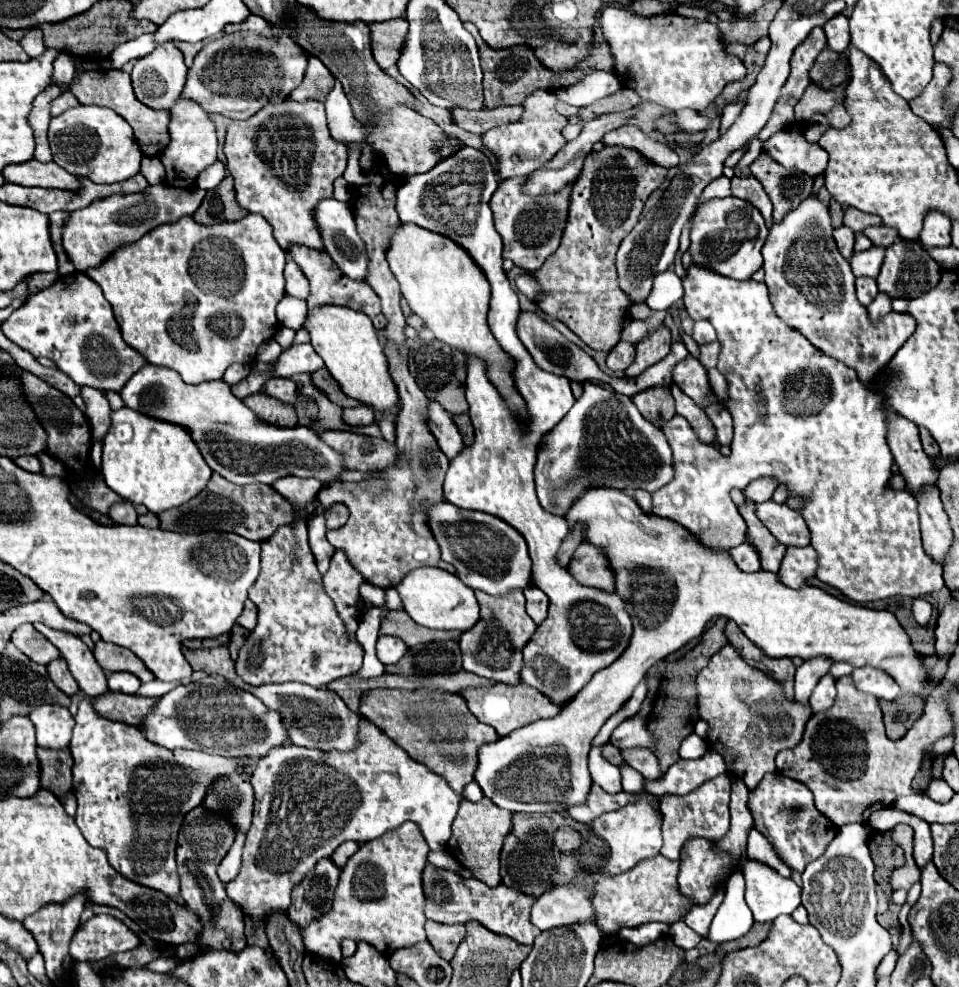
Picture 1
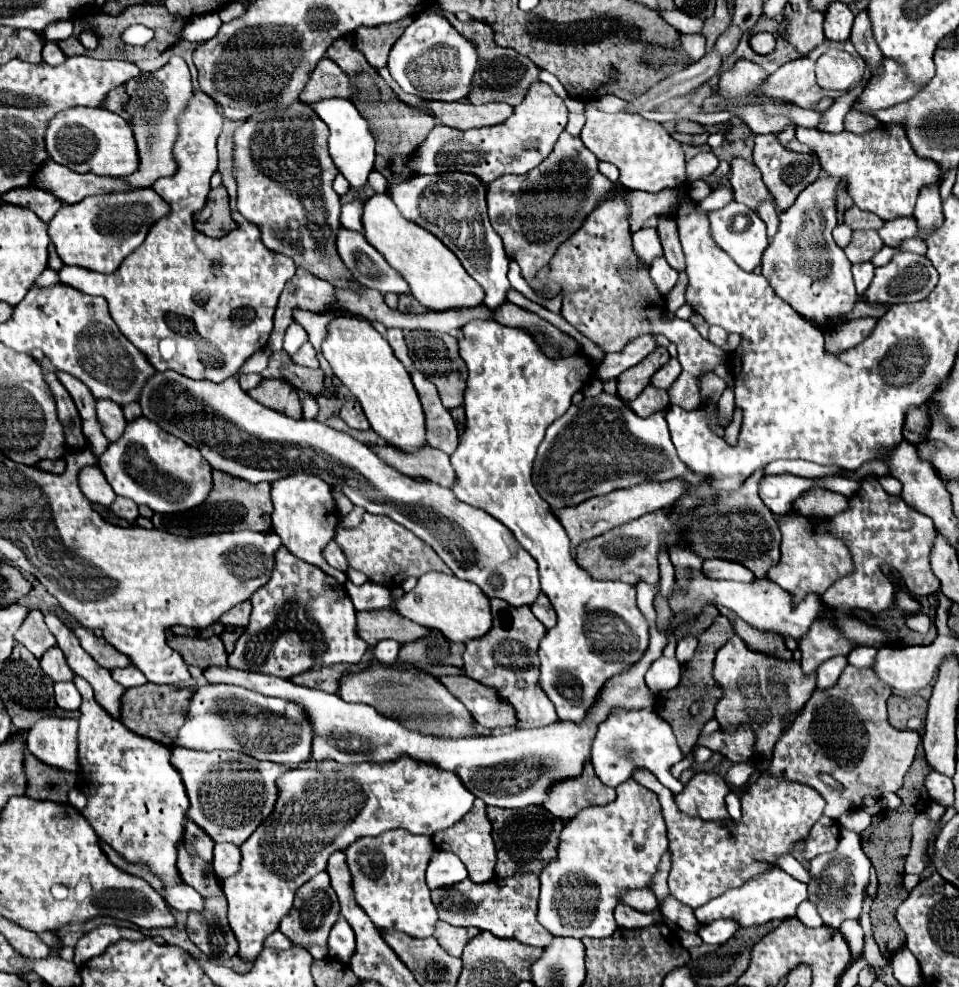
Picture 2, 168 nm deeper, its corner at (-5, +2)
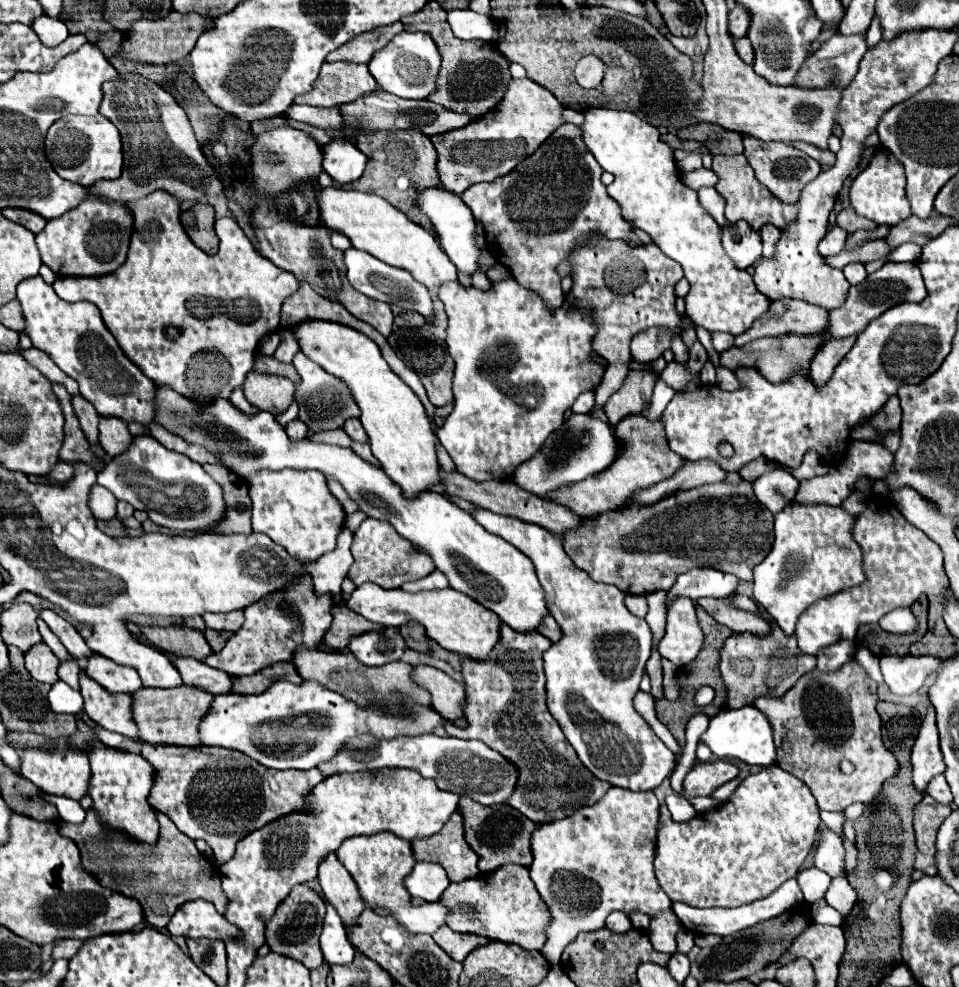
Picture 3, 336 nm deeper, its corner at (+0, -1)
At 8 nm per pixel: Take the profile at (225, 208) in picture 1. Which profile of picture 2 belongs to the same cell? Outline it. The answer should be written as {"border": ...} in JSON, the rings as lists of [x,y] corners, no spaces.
{"border":[[[223,186],[209,192],[205,206],[193,214],[195,228],[211,238],[223,238],[235,230],[235,222],[229,216],[229,196]]]}

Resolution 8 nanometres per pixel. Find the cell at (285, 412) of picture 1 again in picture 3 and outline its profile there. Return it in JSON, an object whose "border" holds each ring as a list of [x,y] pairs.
{"border":[[[250,371],[246,375],[242,389],[250,405],[274,415],[280,415],[290,407],[296,391],[292,381],[276,375],[262,375],[256,371]]]}

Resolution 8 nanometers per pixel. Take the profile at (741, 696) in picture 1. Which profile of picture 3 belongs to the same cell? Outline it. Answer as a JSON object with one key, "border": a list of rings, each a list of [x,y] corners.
{"border":[[[772,625],[768,637],[752,637],[750,633],[734,633],[720,649],[720,675],[728,691],[726,707],[742,709],[754,705],[758,697],[782,697],[792,685],[816,667],[816,657],[800,653],[794,637],[784,637],[782,629]]]}

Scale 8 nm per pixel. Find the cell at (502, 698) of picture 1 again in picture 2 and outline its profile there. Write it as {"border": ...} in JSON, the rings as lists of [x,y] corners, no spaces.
{"border":[[[439,676],[441,684],[465,704],[469,714],[487,730],[511,730],[517,724],[515,712],[507,702],[501,702],[497,690],[483,686],[469,676]]]}

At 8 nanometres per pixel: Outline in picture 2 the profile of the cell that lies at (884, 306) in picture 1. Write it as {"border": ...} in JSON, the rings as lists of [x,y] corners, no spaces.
{"border":[[[859,318],[859,320],[837,324],[835,328],[825,332],[825,350],[831,354],[841,354],[861,344],[871,334],[875,324],[877,324],[875,318]]]}

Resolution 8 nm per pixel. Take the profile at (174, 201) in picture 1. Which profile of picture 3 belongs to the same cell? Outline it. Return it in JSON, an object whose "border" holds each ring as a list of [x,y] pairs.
{"border":[[[86,199],[62,217],[48,221],[44,231],[36,235],[36,245],[42,255],[42,263],[48,265],[58,277],[106,275],[126,261],[130,237],[134,231],[132,225],[134,215],[126,205],[114,205],[100,199]]]}

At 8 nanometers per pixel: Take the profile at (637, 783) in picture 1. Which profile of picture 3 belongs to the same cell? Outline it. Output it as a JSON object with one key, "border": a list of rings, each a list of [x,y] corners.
{"border":[[[612,787],[606,795],[592,807],[582,807],[566,819],[540,825],[532,835],[534,861],[530,865],[530,877],[546,903],[552,921],[546,927],[548,941],[542,949],[550,965],[558,965],[562,951],[580,931],[604,929],[604,921],[612,911],[642,911],[650,917],[672,911],[672,901],[658,885],[654,877],[654,853],[656,853],[656,827],[658,827],[658,799],[654,791],[630,791],[622,787]]]}

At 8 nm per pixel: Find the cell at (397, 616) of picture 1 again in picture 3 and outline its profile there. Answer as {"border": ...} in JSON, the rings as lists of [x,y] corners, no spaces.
{"border":[[[344,603],[336,605],[334,613],[334,621],[332,627],[326,633],[326,645],[336,649],[336,651],[346,651],[348,643],[356,637],[356,635],[364,635],[368,631],[376,631],[376,633],[384,633],[384,625],[376,625],[364,617],[360,617],[358,613],[354,613],[352,609],[348,609]]]}

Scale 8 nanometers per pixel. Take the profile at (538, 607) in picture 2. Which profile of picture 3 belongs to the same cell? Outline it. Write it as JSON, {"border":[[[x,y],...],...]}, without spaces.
{"border":[[[546,615],[544,617],[544,621],[540,623],[540,627],[538,627],[538,631],[542,633],[542,635],[546,635],[550,641],[558,641],[560,639],[560,627],[558,627],[558,623],[552,619],[552,615]]]}

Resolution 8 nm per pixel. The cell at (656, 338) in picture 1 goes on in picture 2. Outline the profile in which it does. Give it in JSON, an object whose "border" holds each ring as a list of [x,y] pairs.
{"border":[[[657,348],[641,364],[625,370],[617,378],[617,396],[621,396],[623,402],[631,402],[633,398],[637,398],[637,394],[641,394],[641,390],[651,386],[651,376],[667,362],[669,362],[669,352],[665,348]]]}

